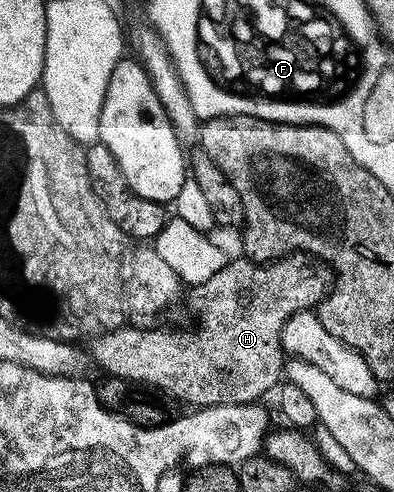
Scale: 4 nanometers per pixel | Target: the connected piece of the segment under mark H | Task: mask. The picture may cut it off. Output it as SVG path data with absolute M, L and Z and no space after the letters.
M293 252L290 255L280 256L279 258L272 260L269 264L256 264L252 259L239 255L239 258L230 258L222 267L221 271L217 271L213 277L203 282L203 284L197 284L190 288L191 292L187 297L188 305L197 313L199 313L203 323L199 330L195 331L181 331L179 333L171 333L169 331L144 331L141 325L131 325L135 327L129 327L129 325L122 325L115 328L113 331L108 331L102 334L100 337L92 340L93 349L91 348L92 362L97 367L101 366L107 373L112 373L118 379L124 379L130 384L136 385L136 383L145 383L153 387L157 387L171 396L189 403L191 407L202 408L209 406L224 406L226 404L248 404L258 402L265 393L273 390L280 384L284 374L285 354L284 347L281 343L283 325L295 315L297 312L312 310L323 300L328 294L330 287L335 276L332 272L332 268L328 263L322 261L317 256L313 256L308 252Z

